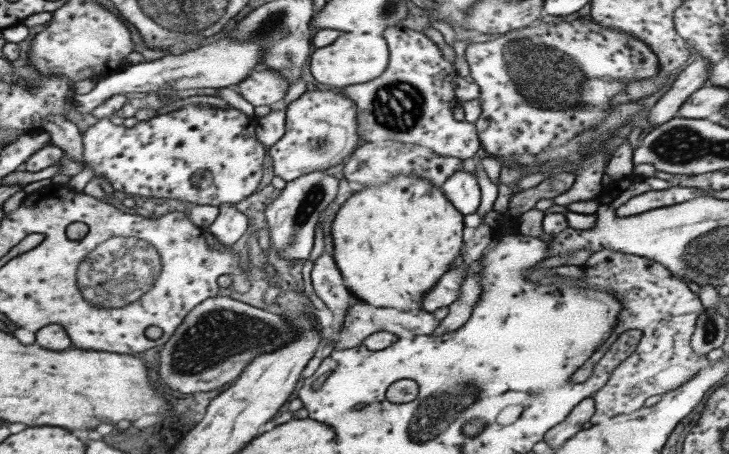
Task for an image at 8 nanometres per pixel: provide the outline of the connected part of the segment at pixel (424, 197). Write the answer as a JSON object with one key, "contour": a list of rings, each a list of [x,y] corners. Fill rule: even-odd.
{"contour":[[[407,177],[406,186],[369,184],[347,198],[331,222],[333,261],[351,296],[374,307],[397,312],[421,312],[420,298],[447,272],[463,246],[462,215],[443,197],[440,188],[419,177]]]}

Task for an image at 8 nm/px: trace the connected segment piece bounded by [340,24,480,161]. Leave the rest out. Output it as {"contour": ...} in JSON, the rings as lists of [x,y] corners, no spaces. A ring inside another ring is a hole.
{"contour":[[[398,24],[386,26],[379,35],[388,48],[388,61],[384,71],[373,80],[359,86],[342,87],[340,92],[353,102],[356,108],[356,133],[358,138],[367,142],[375,140],[393,140],[428,148],[437,156],[449,156],[465,161],[479,150],[479,139],[473,123],[457,121],[451,110],[459,104],[451,88],[451,81],[456,77],[452,64],[440,54],[435,44],[419,30],[400,27]]]}

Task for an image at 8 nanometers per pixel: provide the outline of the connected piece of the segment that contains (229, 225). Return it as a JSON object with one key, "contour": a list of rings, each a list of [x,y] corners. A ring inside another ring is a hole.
{"contour":[[[220,205],[219,214],[215,221],[205,230],[211,233],[214,238],[218,238],[221,244],[231,246],[234,244],[241,234],[245,233],[247,218],[237,212],[233,205]]]}

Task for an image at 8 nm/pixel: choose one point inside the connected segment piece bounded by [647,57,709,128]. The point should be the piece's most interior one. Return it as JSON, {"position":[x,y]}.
{"position":[694,75]}

